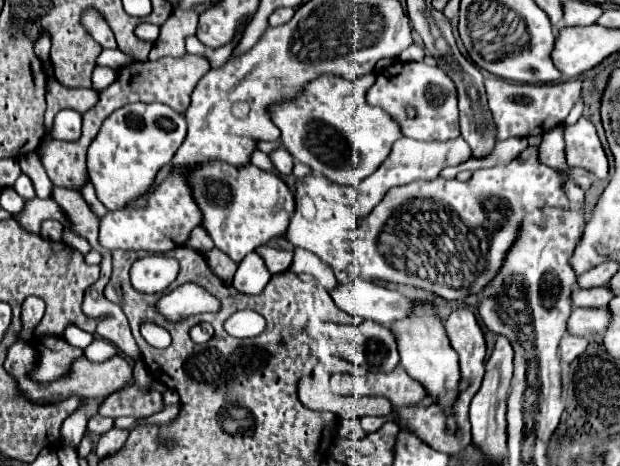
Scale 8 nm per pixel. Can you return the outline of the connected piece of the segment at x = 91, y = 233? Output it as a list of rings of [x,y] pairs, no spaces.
[[[53,188],[53,200],[57,204],[61,204],[63,210],[67,210],[67,218],[71,218],[71,224],[75,226],[77,232],[81,232],[93,246],[93,250],[99,250],[103,254],[103,278],[107,278],[105,268],[111,262],[111,252],[101,248],[97,242],[97,228],[99,228],[99,218],[95,216],[95,212],[89,208],[89,204],[85,202],[83,194],[77,190],[67,190],[67,188]]]

